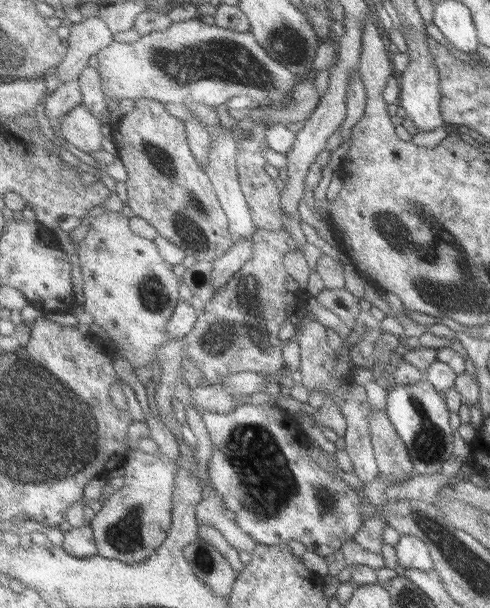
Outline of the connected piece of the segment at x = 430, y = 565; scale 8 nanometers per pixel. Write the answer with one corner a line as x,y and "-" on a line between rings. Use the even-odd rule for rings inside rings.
400,536
399,541
394,545
394,549
401,572
435,569
430,547
418,537

